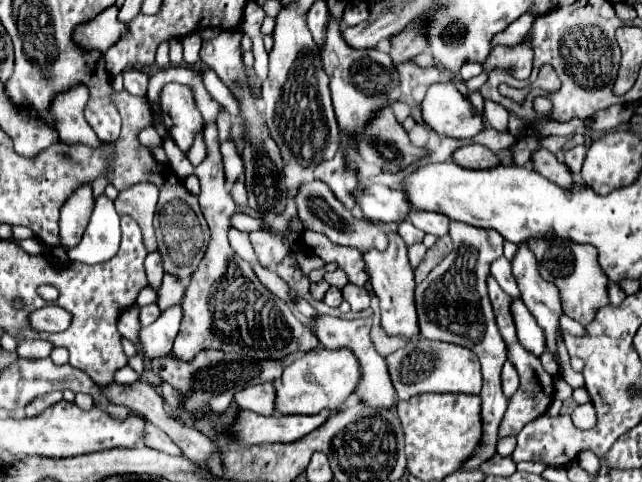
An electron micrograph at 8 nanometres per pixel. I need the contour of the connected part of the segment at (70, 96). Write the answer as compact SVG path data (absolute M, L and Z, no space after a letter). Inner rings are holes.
M84 83L74 85L52 99L50 111L56 119L56 131L64 143L92 143L92 147L100 145L100 139L84 119L86 101L88 87Z

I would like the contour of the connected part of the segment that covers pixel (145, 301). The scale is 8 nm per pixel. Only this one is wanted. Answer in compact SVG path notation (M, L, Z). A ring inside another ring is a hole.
M145 287L138 294L136 304L139 307L142 307L151 303L156 303L156 301L157 301L157 291L154 291L149 287Z

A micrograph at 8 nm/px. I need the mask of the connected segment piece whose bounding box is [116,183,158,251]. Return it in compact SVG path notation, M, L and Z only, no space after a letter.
M138 183L120 191L116 197L116 211L118 215L130 215L142 229L144 245L148 251L156 251L156 235L154 235L154 213L158 203L158 191L152 183Z

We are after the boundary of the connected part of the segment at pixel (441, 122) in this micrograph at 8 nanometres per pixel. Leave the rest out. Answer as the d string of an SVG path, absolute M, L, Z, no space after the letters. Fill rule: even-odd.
M452 83L430 85L420 109L424 123L438 135L470 139L484 127L482 117L472 109L472 103Z

